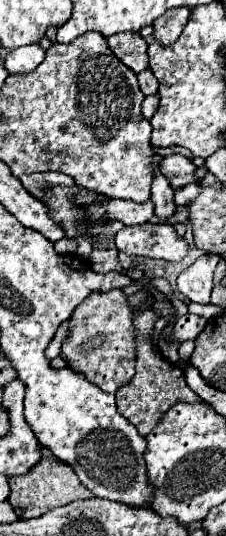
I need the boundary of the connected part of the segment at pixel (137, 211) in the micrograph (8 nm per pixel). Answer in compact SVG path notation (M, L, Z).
M112 199L108 201L108 219L110 221L122 221L124 225L138 225L150 221L154 215L152 201L146 203L134 203L124 199Z

